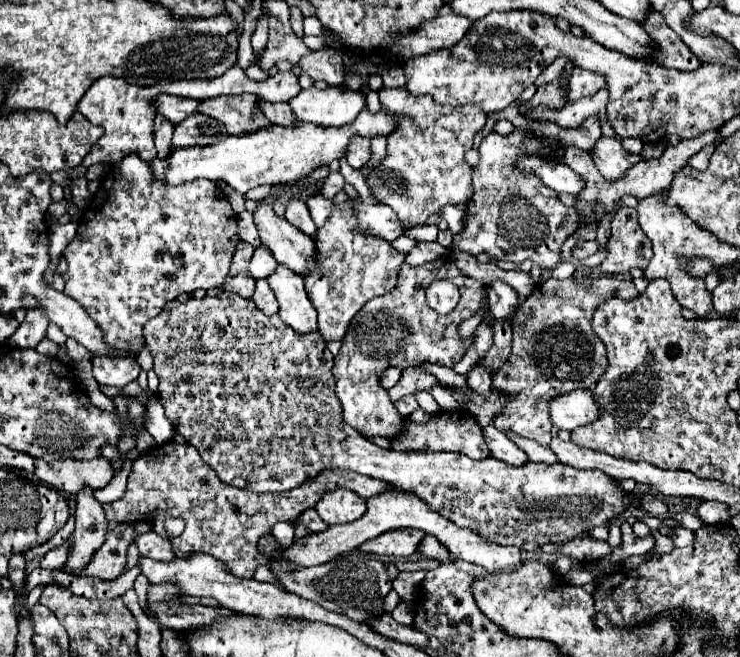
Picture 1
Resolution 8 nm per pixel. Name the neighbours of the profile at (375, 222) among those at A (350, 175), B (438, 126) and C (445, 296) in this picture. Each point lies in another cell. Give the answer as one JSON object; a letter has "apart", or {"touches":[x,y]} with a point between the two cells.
{"A":{"touches":[370,203]},"B":{"touches":[395,212]},"C":"apart"}

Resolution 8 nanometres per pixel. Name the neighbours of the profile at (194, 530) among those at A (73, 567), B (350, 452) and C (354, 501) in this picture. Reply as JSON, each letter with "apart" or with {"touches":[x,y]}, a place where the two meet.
{"A":{"touches":[105,515]},"B":{"touches":[282,490]},"C":{"touches":[340,488]}}

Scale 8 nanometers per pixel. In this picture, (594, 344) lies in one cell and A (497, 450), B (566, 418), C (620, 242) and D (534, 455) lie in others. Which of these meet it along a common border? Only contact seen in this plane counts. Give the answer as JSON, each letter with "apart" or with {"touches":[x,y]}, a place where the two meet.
{"A":{"touches":[497,427]},"B":{"touches":[558,396]},"C":{"touches":[616,275]},"D":{"touches":[528,438]}}

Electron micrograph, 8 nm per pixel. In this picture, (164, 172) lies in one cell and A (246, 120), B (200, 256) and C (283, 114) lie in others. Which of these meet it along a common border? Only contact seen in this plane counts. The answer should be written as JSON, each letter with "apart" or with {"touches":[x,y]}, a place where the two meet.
{"A":{"touches":[249,132]},"B":{"touches":[181,183]},"C":{"touches":[284,124]}}

